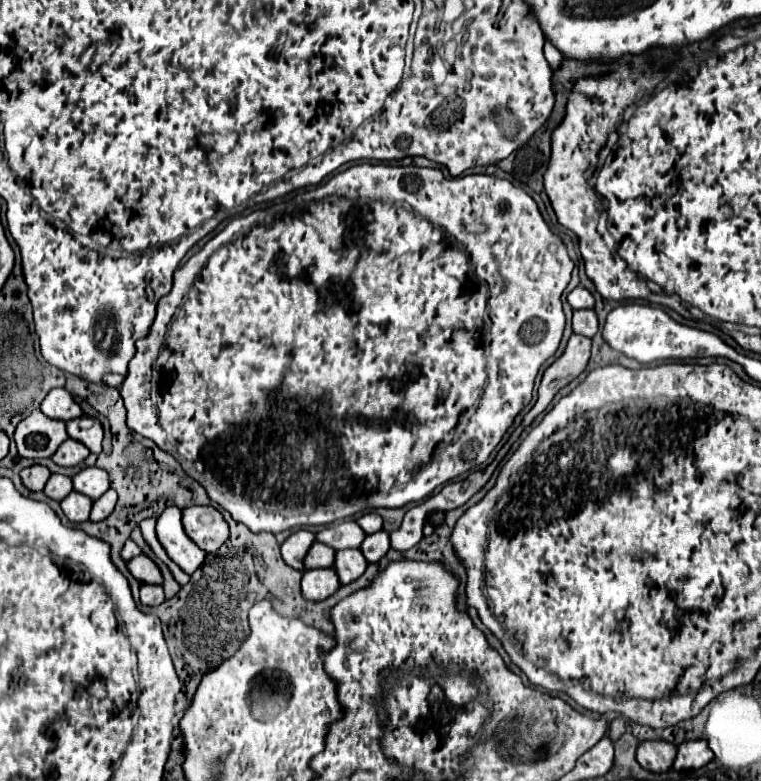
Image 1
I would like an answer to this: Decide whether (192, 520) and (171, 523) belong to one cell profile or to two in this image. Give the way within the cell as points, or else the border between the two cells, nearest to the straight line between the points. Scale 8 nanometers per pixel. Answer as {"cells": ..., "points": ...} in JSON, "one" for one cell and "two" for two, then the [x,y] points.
{"cells":"two","points":[[182,510],[182,524],[185,528],[185,533],[187,533],[193,543],[196,543],[203,551],[206,551],[206,554]]}

